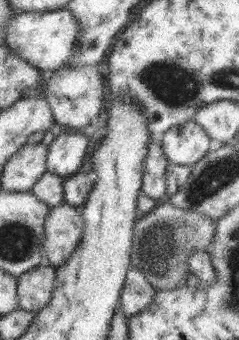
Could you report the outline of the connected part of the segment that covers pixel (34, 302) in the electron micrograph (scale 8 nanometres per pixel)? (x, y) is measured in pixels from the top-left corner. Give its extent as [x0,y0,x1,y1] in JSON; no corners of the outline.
[17,266,56,311]

